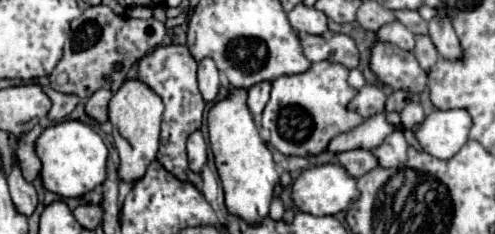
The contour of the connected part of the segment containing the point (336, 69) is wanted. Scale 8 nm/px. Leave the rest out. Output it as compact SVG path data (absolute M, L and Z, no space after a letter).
M320 61L306 73L284 75L272 81L270 101L264 109L262 127L270 131L270 145L282 155L308 157L328 149L328 143L340 135L358 127L364 119L358 111L348 109L356 97L356 89L348 85L348 69L340 63Z

